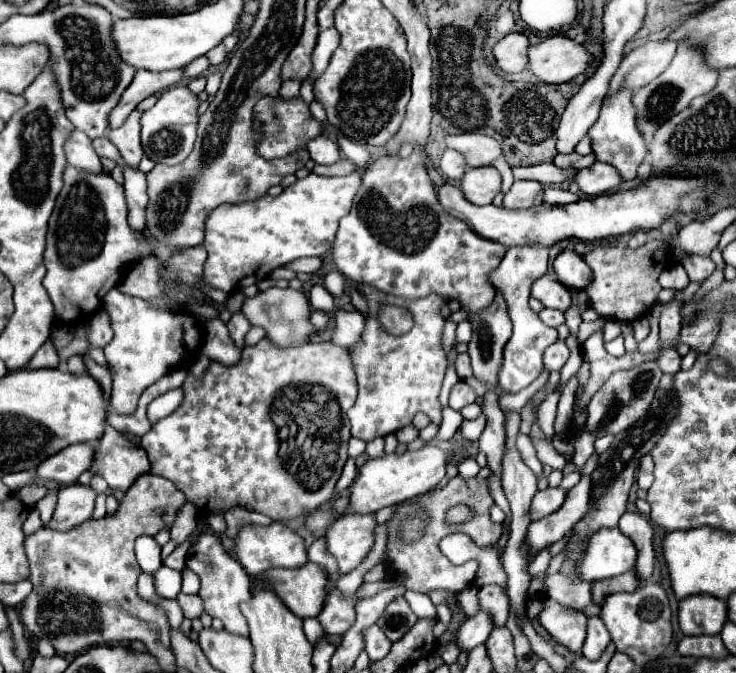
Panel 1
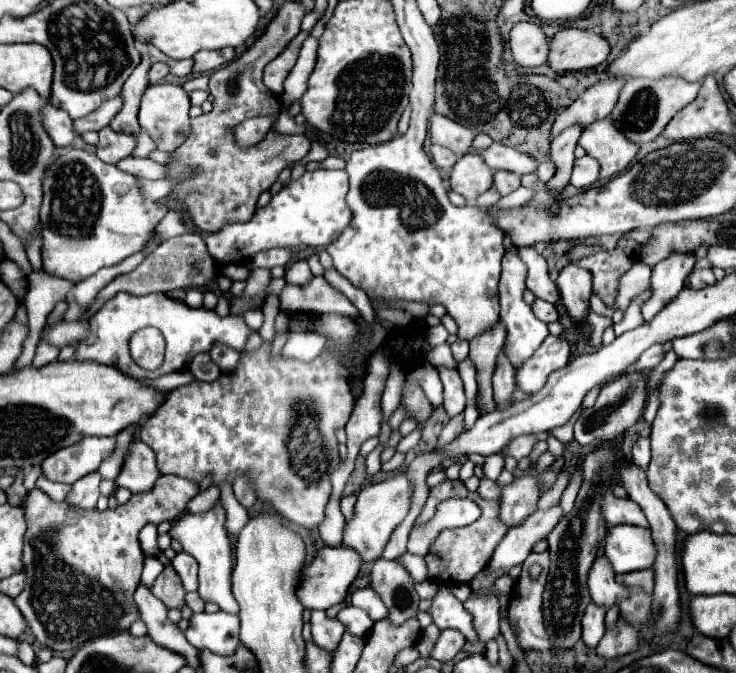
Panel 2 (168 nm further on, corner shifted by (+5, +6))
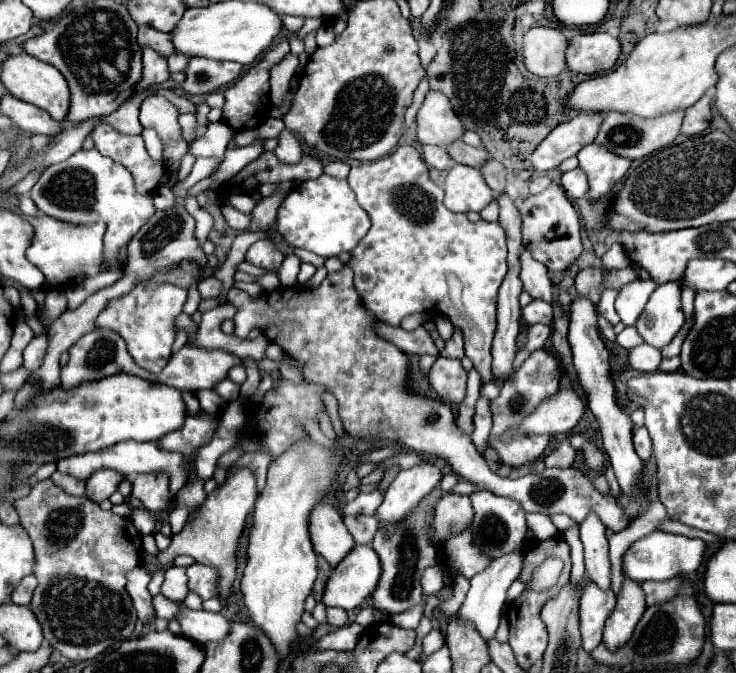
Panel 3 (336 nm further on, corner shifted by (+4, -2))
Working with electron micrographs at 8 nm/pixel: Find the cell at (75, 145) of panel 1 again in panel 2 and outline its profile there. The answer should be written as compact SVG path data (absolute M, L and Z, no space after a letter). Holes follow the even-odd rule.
M53 105L41 107L41 123L55 147L67 147L77 137L73 131L71 117Z

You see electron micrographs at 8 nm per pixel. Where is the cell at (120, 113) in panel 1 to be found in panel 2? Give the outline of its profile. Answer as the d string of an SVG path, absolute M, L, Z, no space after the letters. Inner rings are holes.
M121 97L109 99L109 101L103 103L97 111L91 111L91 113L85 115L83 119L75 119L75 121L73 121L75 133L77 133L77 135L83 135L83 133L87 133L87 131L99 131L101 127L107 127L109 121L117 115L121 103L123 103Z

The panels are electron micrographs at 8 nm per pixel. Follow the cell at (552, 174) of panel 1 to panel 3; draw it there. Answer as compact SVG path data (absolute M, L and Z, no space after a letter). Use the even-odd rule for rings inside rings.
M456 141L456 143L452 143L452 145L448 147L448 155L450 155L456 163L470 165L470 167L482 167L482 165L490 159L488 151L470 147L470 145L466 145L464 141Z

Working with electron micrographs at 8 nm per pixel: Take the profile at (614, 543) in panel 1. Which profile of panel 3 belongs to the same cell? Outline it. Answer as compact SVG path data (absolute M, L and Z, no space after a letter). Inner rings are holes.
M654 531L630 545L630 549L622 557L622 573L632 581L648 581L648 579L664 581L664 579L676 577L678 573L692 575L696 573L696 569L704 559L704 549L706 545L700 539L688 539L682 535Z

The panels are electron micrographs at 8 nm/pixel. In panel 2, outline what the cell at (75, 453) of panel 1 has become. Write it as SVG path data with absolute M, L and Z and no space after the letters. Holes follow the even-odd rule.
M85 437L81 439L79 443L63 449L63 451L57 451L53 455L49 455L41 467L43 467L43 475L47 475L49 479L55 479L59 483L75 483L77 479L93 473L99 469L101 461L107 459L115 449L115 437Z

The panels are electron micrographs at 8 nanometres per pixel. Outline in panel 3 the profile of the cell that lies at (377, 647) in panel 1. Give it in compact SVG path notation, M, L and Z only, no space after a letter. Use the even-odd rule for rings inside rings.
M330 607L328 611L328 623L334 625L334 627L344 627L348 625L348 613L344 609L338 609L338 607Z

